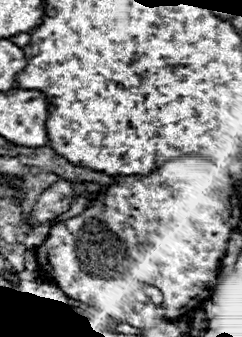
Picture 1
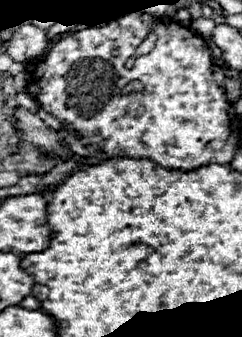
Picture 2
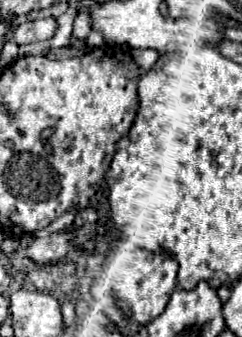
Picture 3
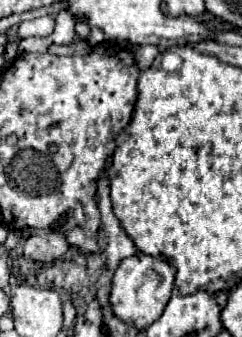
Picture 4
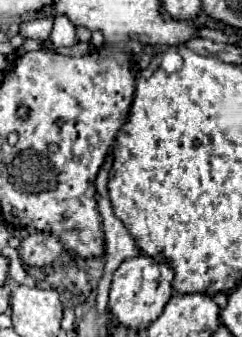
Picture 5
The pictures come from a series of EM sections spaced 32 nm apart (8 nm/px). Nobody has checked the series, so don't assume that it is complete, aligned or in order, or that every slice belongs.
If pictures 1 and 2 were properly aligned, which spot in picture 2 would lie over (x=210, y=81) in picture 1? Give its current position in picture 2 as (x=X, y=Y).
(x=215, y=243)

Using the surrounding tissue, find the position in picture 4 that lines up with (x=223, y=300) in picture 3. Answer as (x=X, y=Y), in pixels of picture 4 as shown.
(x=221, y=304)

